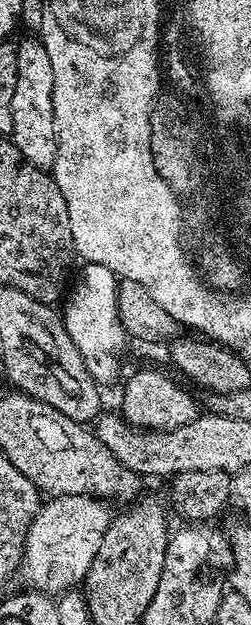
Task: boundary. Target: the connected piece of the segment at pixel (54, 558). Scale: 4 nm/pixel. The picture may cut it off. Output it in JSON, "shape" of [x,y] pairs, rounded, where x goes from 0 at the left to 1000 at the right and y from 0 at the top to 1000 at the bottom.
{"shape":[[[227,790],[195,795],[163,808],[112,846],[96,866],[96,888],[80,893],[72,925],[112,936],[100,939],[163,950],[223,954],[331,933],[335,923],[347,922],[347,910],[371,901],[390,877],[402,875],[406,858],[418,856],[426,842],[450,830],[450,824],[430,822],[414,810],[426,808],[402,798],[375,797],[359,790]]]}

